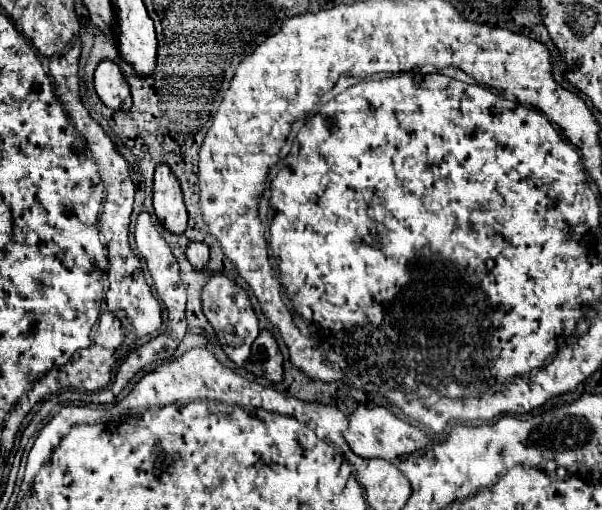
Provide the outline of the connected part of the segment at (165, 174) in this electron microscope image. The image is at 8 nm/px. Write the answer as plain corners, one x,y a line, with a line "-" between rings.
159,163
153,183
153,205
159,221
171,231
181,235
187,227
187,209
179,181
169,165

